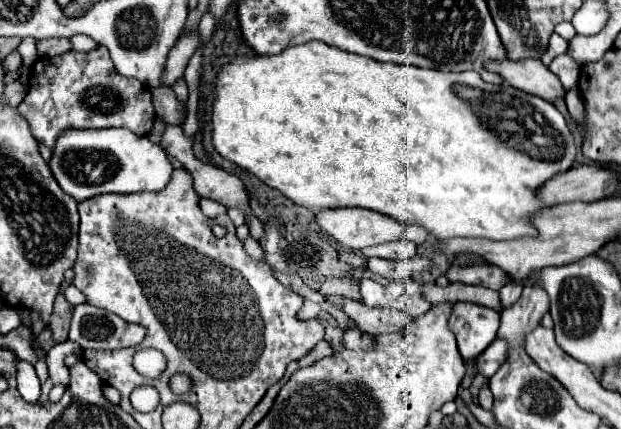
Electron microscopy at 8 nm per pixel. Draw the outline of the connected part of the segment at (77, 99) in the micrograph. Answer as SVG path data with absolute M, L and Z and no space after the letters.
M103 47L89 53L67 51L57 57L37 59L31 71L31 87L19 105L19 113L27 119L33 137L49 149L55 147L55 141L67 129L125 127L137 135L147 135L153 125L151 91L133 77L117 75L113 61Z

